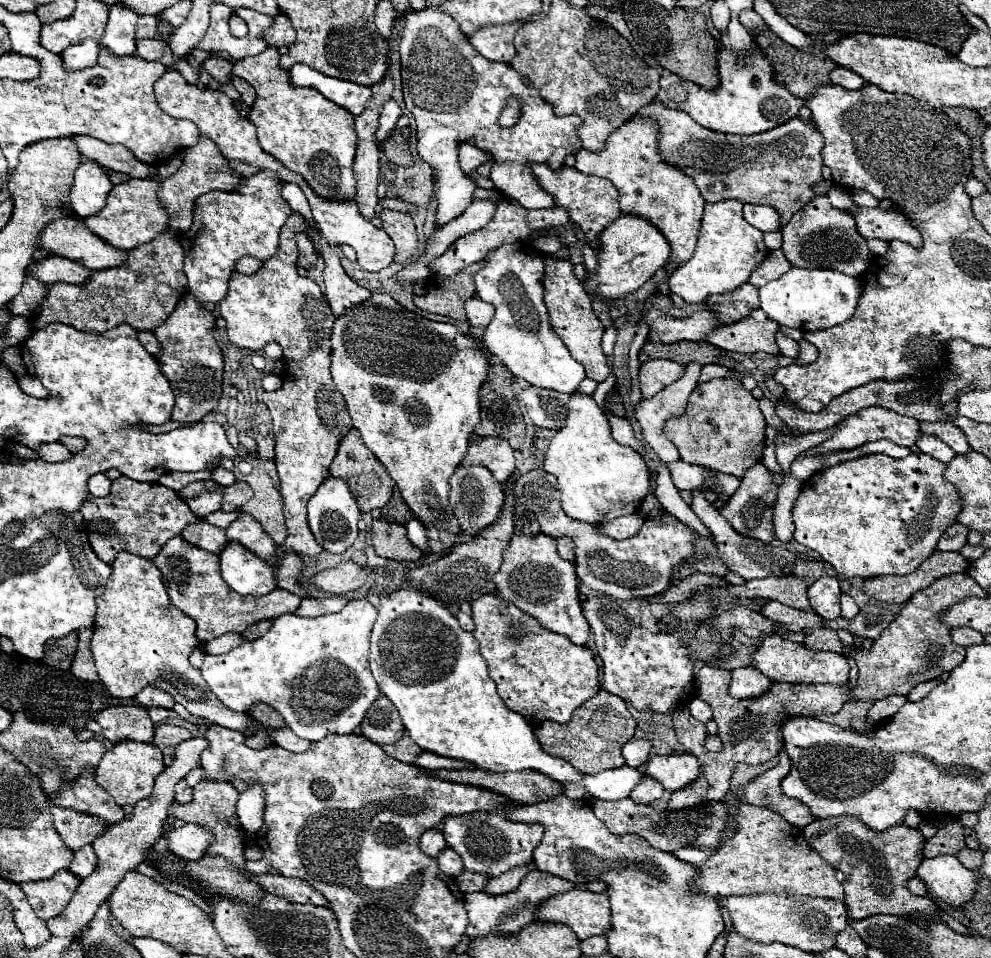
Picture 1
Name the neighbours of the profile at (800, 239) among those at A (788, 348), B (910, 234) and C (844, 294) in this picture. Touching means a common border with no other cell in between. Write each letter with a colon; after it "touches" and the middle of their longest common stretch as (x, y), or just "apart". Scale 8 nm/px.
A: apart
B: touches (857, 228)
C: touches (826, 268)

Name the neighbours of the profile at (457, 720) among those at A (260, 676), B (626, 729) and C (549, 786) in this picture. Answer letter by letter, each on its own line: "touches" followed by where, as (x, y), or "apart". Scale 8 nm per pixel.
A: touches (369, 654)
B: touches (568, 761)
C: touches (519, 770)

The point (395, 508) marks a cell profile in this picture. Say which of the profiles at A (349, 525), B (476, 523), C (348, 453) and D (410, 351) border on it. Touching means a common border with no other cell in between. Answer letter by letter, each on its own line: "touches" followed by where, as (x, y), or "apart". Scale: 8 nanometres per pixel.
A: apart
B: apart
C: touches (389, 498)
D: touches (405, 501)

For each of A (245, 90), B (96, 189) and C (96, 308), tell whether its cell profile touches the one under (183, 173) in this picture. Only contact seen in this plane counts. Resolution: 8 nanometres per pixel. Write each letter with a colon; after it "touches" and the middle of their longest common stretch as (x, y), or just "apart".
A: apart
B: apart
C: touches (173, 230)

